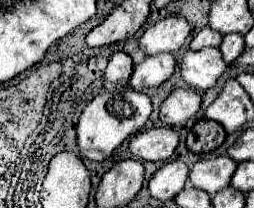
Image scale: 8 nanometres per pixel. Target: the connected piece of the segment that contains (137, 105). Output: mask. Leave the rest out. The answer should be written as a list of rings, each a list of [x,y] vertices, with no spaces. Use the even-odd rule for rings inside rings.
[[[116,88],[114,92],[98,94],[94,100],[86,104],[78,122],[78,148],[80,154],[88,160],[102,162],[106,160],[114,148],[118,148],[126,138],[136,134],[148,120],[152,112],[152,100],[148,94],[132,90],[132,88]]]

